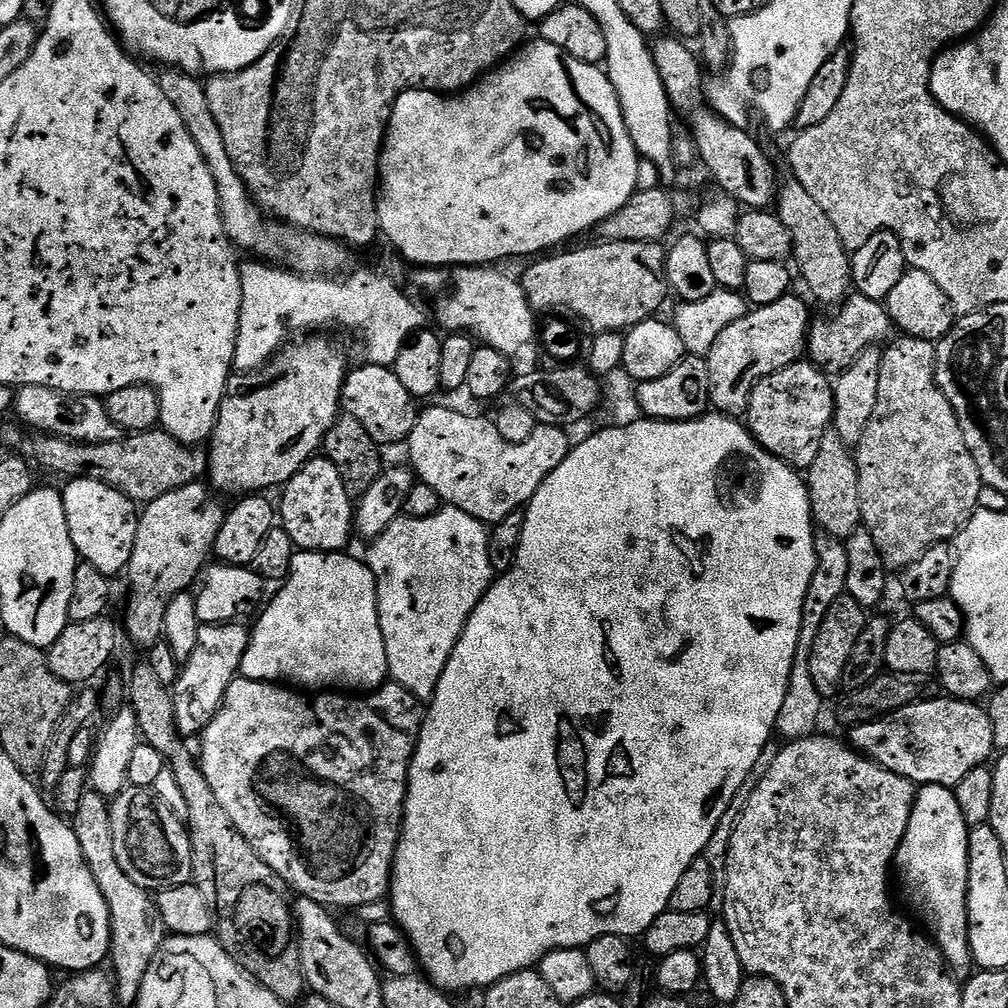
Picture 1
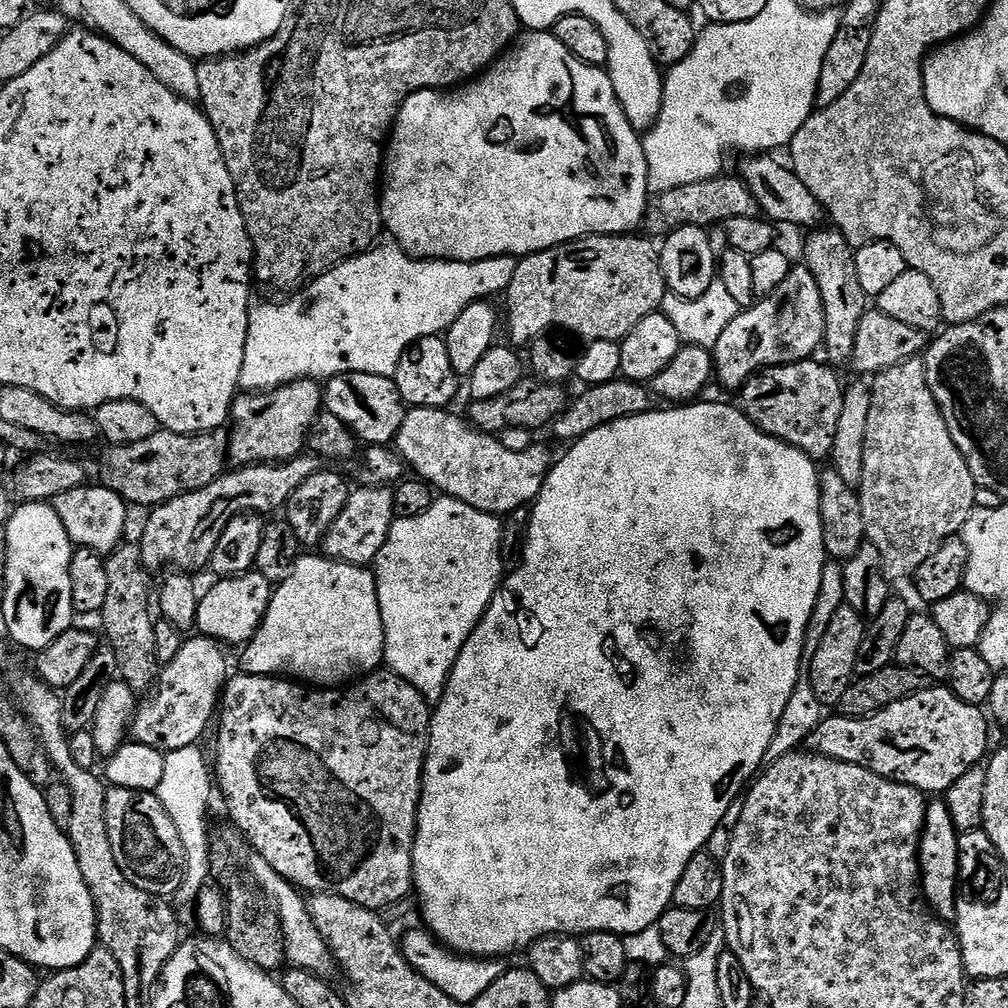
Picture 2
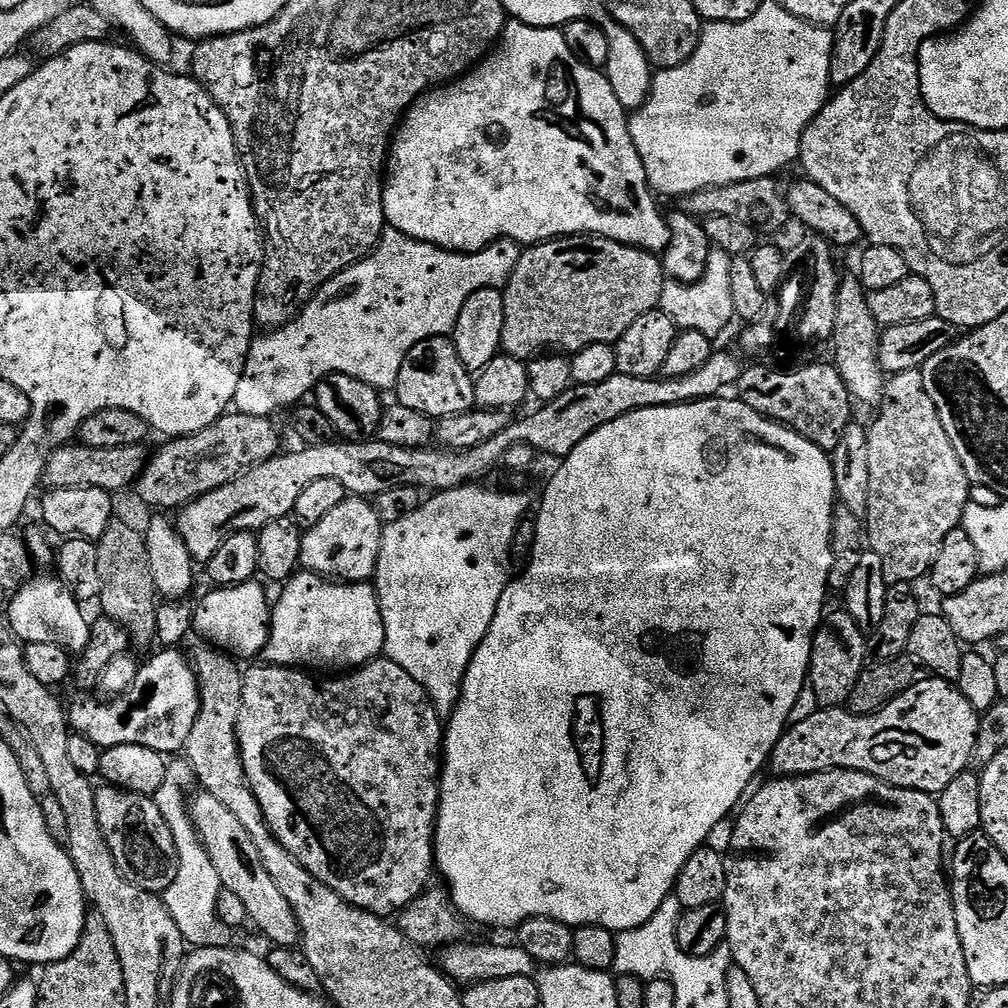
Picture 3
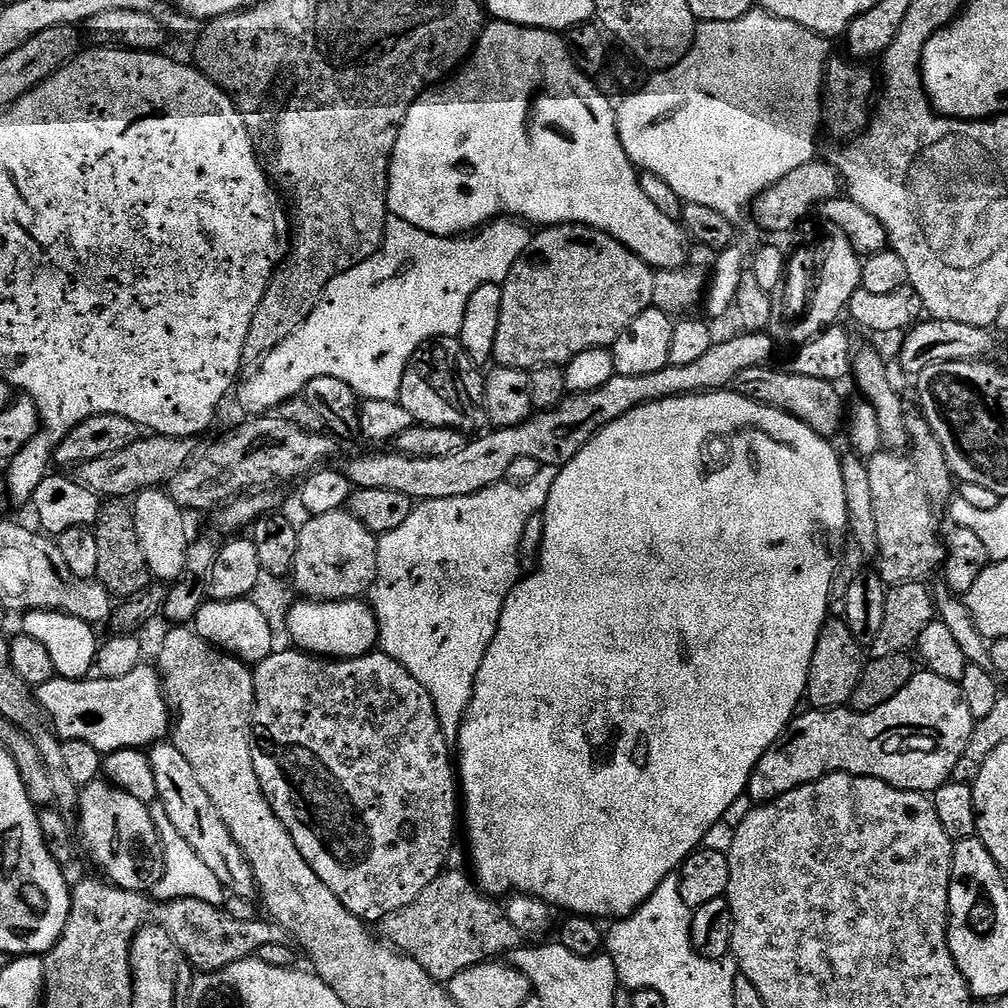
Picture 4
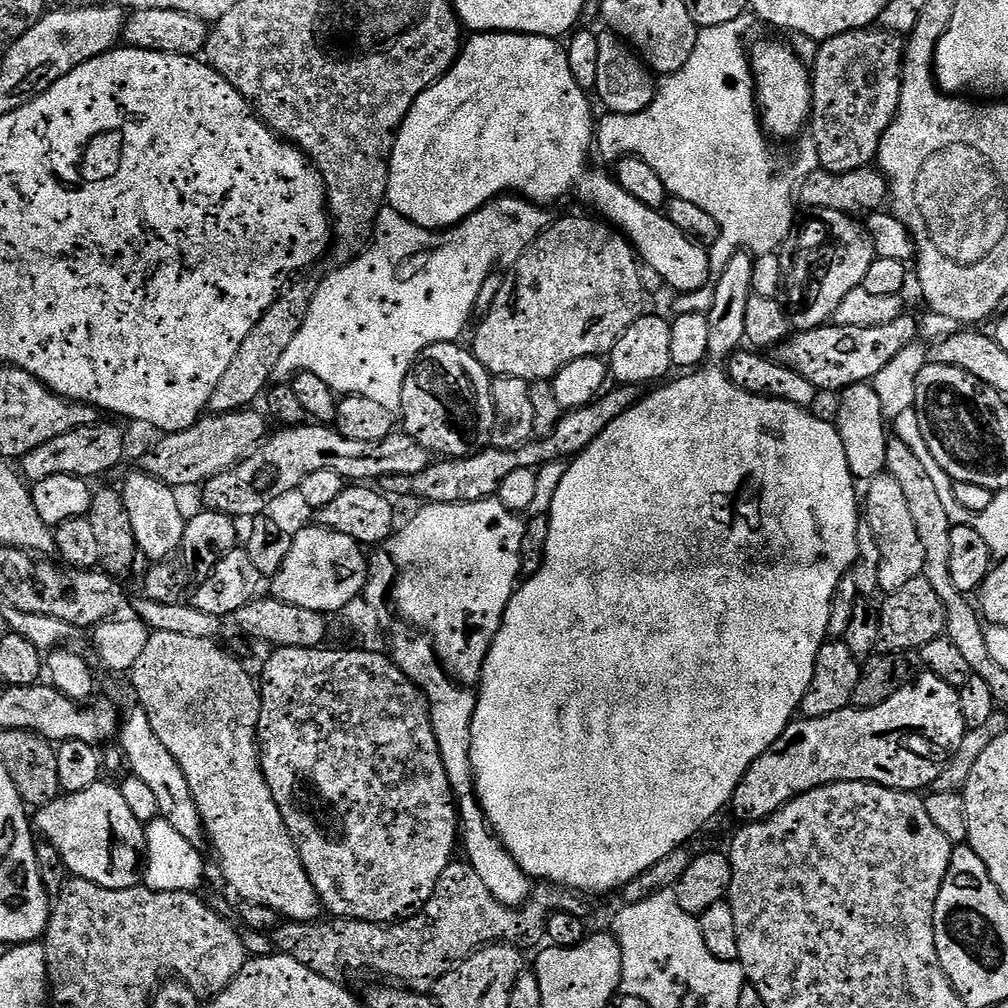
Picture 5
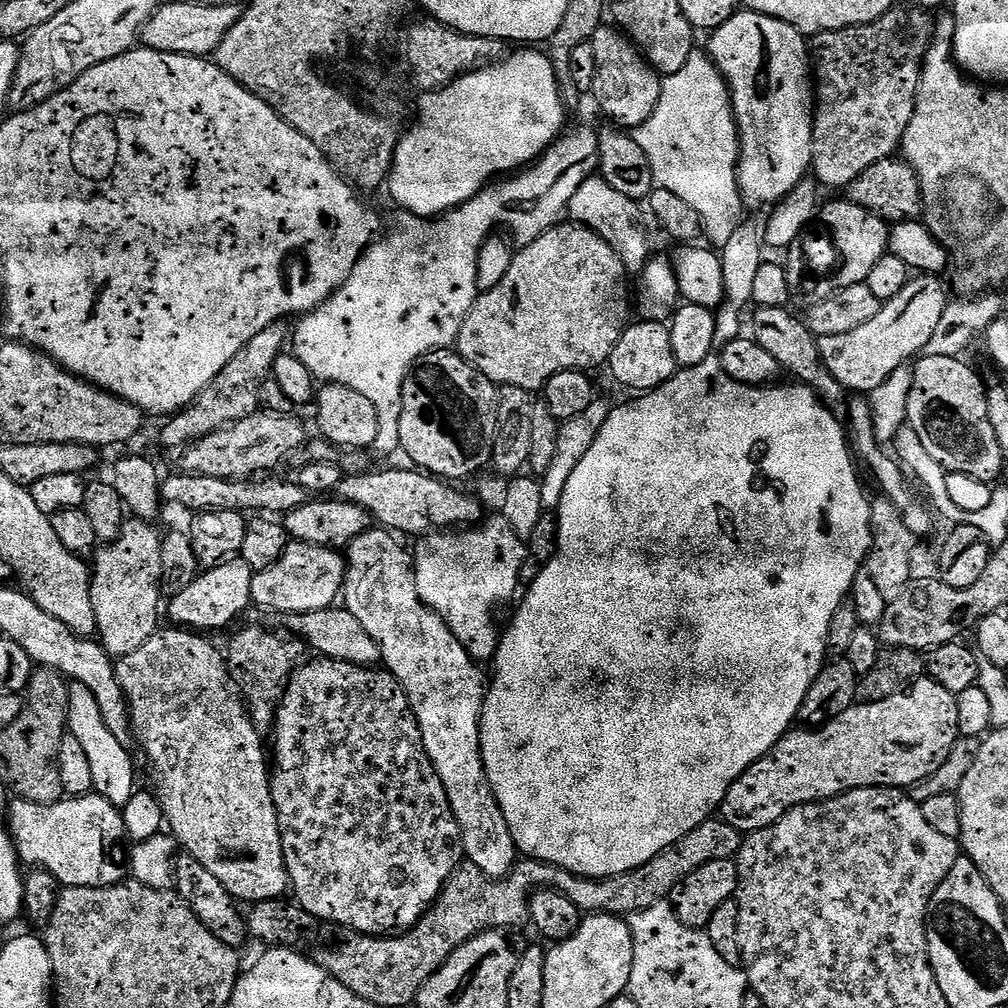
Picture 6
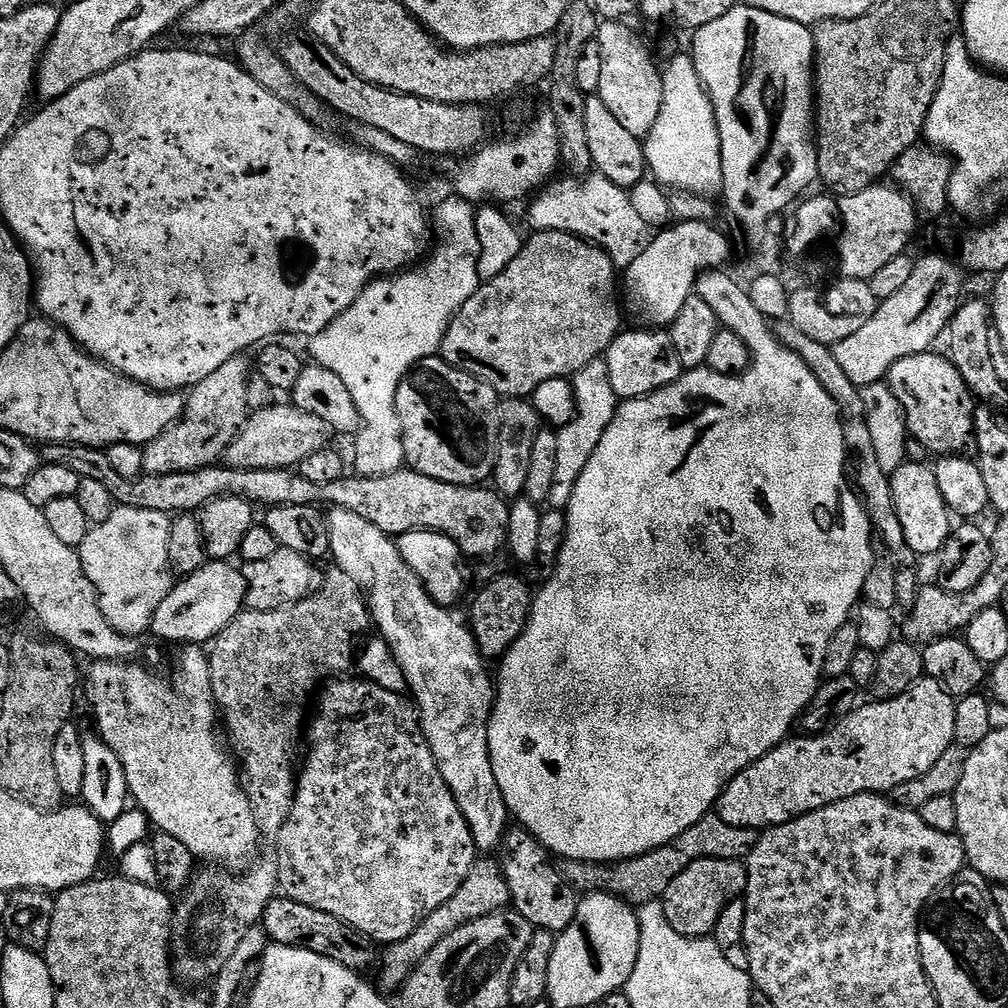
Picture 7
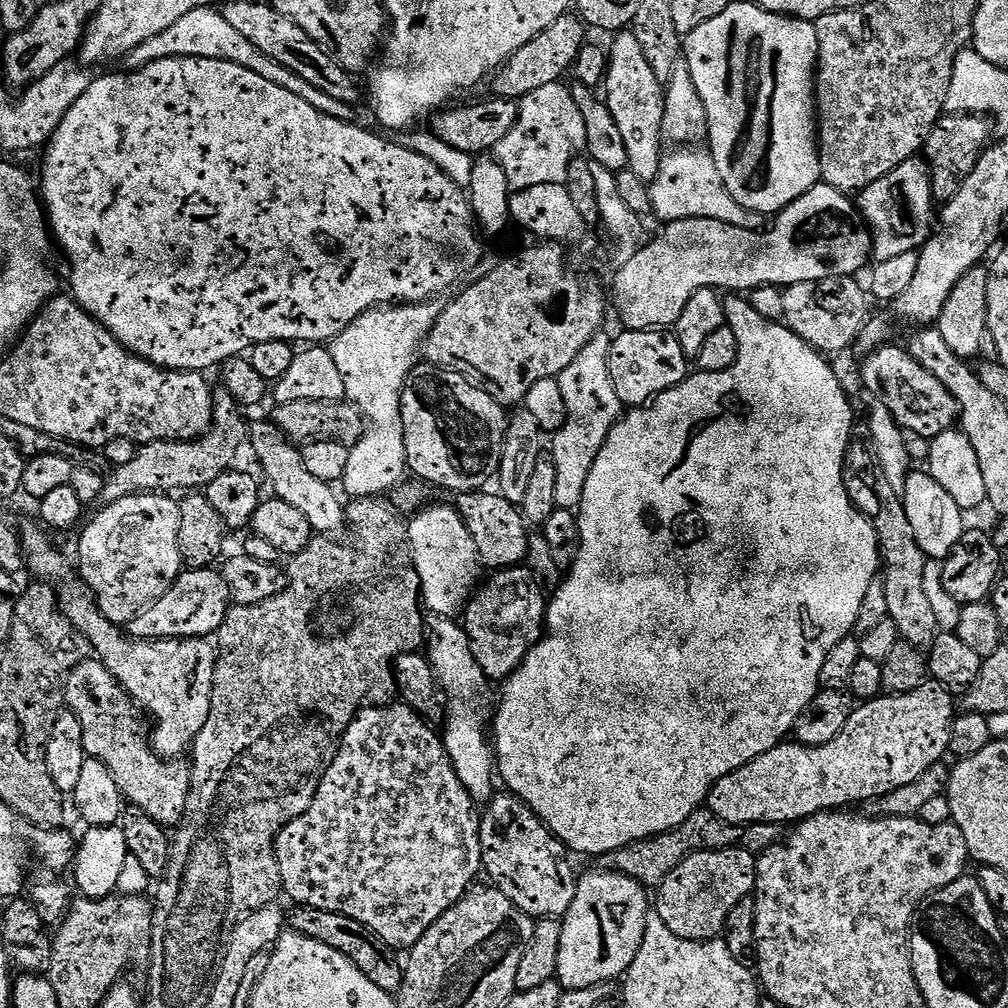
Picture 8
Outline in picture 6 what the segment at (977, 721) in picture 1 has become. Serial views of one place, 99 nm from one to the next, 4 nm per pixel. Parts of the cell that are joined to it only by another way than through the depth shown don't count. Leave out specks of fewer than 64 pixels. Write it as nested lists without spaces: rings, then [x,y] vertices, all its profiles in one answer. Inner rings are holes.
[[[921,678],[915,680],[907,692],[899,692],[882,702],[857,702],[842,714],[833,716],[827,724],[804,726],[799,729],[801,732],[789,730],[762,759],[744,771],[734,786],[730,786],[718,809],[719,815],[741,834],[747,834],[778,822],[778,818],[785,816],[794,806],[817,804],[819,800],[841,796],[852,788],[911,789],[913,784],[927,780],[942,762],[946,762],[946,758],[950,758],[950,750],[960,736],[956,697],[957,693],[946,690],[937,680]],[[920,704],[925,704],[932,715],[932,756],[928,753],[927,738],[920,736],[919,722],[912,720]]]

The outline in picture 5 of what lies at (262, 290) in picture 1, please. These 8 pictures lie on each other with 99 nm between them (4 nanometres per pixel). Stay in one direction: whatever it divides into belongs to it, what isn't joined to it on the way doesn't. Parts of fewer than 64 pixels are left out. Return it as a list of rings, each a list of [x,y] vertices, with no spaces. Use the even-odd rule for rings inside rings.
[[[505,194],[482,205],[461,224],[433,230],[402,218],[402,214],[392,208],[381,207],[367,247],[316,284],[302,330],[294,334],[294,342],[290,342],[286,354],[278,358],[272,380],[288,382],[298,372],[318,374],[337,394],[370,398],[370,402],[378,402],[387,412],[399,413],[402,386],[413,360],[431,344],[450,344],[461,339],[459,336],[468,319],[476,312],[482,282],[499,269],[496,268],[499,264],[515,266],[518,258],[522,258],[525,250],[548,227],[548,212],[547,207],[533,204],[519,194]]]

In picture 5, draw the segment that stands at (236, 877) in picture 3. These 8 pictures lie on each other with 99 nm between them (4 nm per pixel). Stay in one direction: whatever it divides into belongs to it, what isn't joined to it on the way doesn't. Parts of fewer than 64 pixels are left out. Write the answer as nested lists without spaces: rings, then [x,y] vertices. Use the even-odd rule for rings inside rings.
[[[132,702],[128,709],[123,709],[123,720],[118,732],[119,747],[126,757],[127,767],[131,775],[142,778],[146,786],[154,793],[154,799],[158,802],[160,811],[159,819],[170,822],[174,826],[177,836],[186,838],[186,842],[200,846],[205,843],[204,820],[200,817],[200,810],[194,800],[194,794],[190,792],[190,782],[186,780],[186,774],[182,772],[182,766],[174,760],[174,754],[162,744],[162,738],[154,734],[150,726],[150,718],[146,710],[139,703]]]

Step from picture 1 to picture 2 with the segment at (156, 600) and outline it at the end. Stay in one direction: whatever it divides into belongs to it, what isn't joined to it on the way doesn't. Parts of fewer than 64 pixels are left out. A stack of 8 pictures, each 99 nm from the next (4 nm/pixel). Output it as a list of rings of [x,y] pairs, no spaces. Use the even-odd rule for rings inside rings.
[[[301,454],[279,464],[240,466],[225,471],[223,476],[210,482],[210,486],[202,486],[202,490],[187,492],[156,505],[147,513],[144,533],[138,537],[142,562],[152,574],[168,569],[196,574],[199,568],[207,569],[212,562],[214,546],[218,546],[218,538],[222,538],[222,530],[226,530],[235,516],[243,512],[269,514],[279,508],[281,511],[298,486],[321,468],[321,461],[312,454]]]

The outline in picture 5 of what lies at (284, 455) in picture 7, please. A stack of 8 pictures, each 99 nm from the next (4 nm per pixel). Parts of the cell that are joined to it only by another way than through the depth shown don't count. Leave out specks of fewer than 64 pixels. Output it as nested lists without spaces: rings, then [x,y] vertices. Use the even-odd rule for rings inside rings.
[[[256,410],[205,414],[197,424],[186,430],[161,435],[152,452],[141,458],[139,467],[177,490],[188,488],[191,484],[203,485],[214,474],[239,464],[255,448],[259,448],[269,435],[269,421],[264,421],[258,413],[252,411]]]

